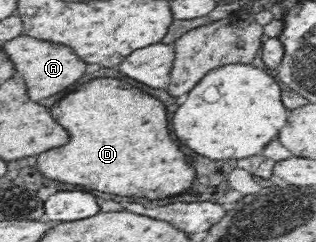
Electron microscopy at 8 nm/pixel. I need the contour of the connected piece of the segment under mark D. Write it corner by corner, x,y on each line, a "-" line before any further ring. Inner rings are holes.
82,80
77,91
51,107
53,117
69,131
71,139
59,149
41,153
36,170
49,180
135,199
164,200
189,190
196,174
171,139
163,103
125,80
86,81
89,83

